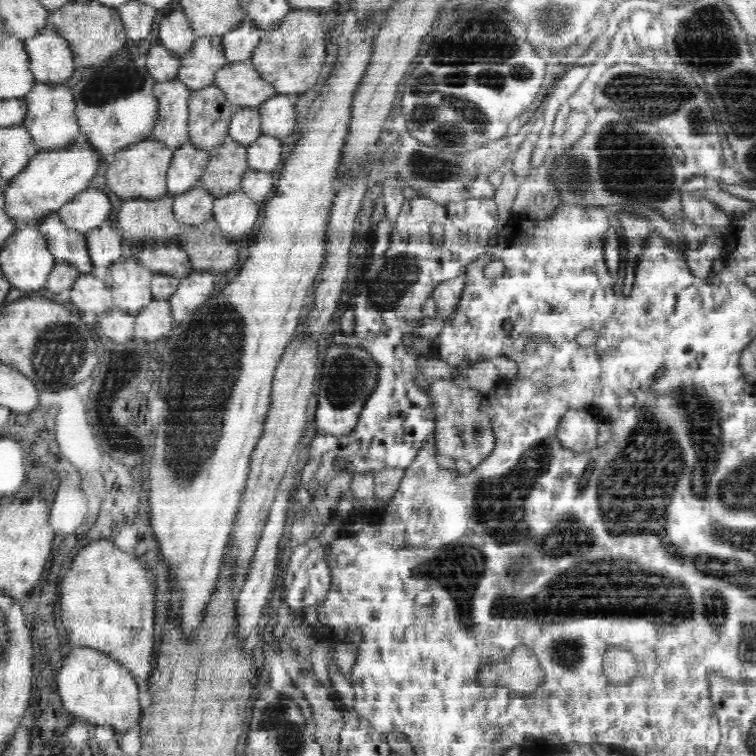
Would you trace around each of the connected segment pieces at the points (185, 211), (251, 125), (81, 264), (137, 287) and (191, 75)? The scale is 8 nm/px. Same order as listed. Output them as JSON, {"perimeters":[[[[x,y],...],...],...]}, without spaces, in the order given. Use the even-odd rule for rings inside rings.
{"perimeters":[[[[198,182],[190,191],[176,195],[173,211],[180,225],[197,226],[213,216],[213,202],[216,198]]],[[[239,107],[235,109],[229,124],[229,135],[237,143],[248,146],[262,135],[261,116],[258,109]]],[[[57,214],[48,215],[36,226],[47,240],[48,248],[56,262],[68,263],[80,274],[92,274],[94,264],[88,254],[86,234],[70,230]]],[[[125,254],[109,266],[105,283],[110,287],[114,308],[135,315],[153,298],[151,280],[154,272],[145,264]]],[[[222,35],[197,37],[192,48],[179,57],[181,67],[179,68],[176,78],[181,83],[186,84],[192,91],[212,85],[216,72],[229,63],[224,54],[222,40]]]]}

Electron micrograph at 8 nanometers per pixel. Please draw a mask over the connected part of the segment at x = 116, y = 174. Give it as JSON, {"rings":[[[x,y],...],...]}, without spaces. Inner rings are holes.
{"rings":[[[152,138],[131,144],[114,156],[114,162],[108,164],[105,173],[107,190],[112,191],[122,200],[156,200],[168,194],[167,170],[174,150]]]}

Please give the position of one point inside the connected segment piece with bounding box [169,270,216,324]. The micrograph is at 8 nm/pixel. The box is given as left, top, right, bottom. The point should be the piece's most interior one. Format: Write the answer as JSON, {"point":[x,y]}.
{"point":[193,290]}

